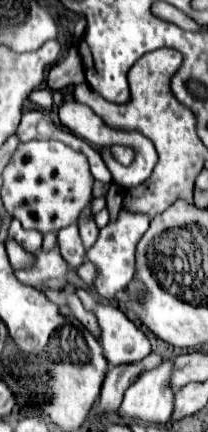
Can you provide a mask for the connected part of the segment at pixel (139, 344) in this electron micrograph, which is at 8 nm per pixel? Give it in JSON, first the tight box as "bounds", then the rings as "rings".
{"bounds":[77,288,151,364],"rings":[[[79,288],[77,296],[83,306],[95,314],[101,330],[103,356],[111,364],[129,364],[139,362],[151,352],[147,336],[115,306],[99,302],[89,290]]]}

